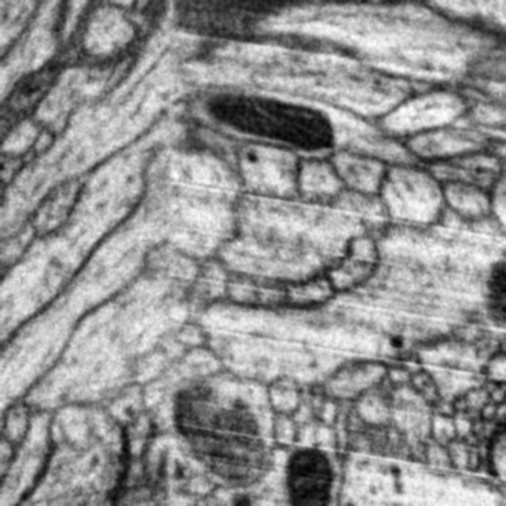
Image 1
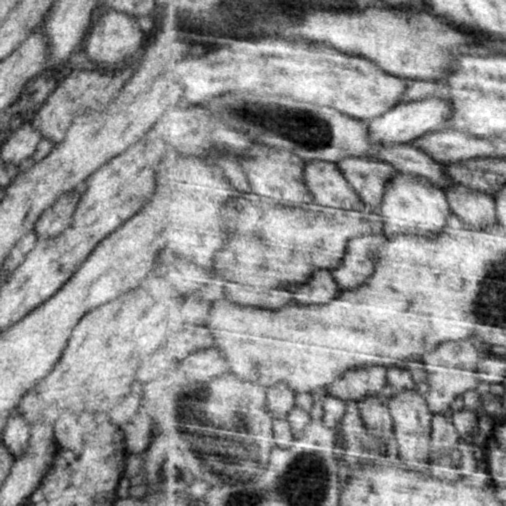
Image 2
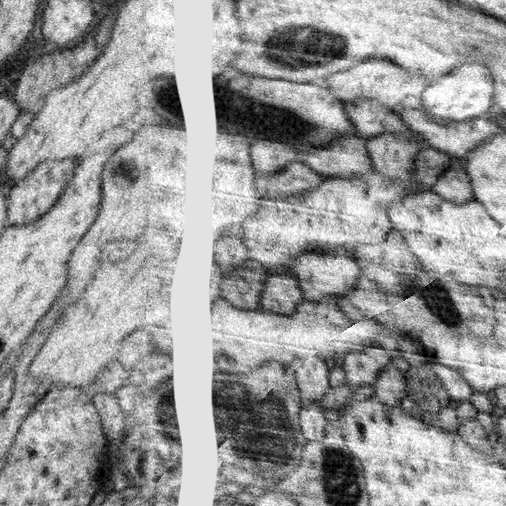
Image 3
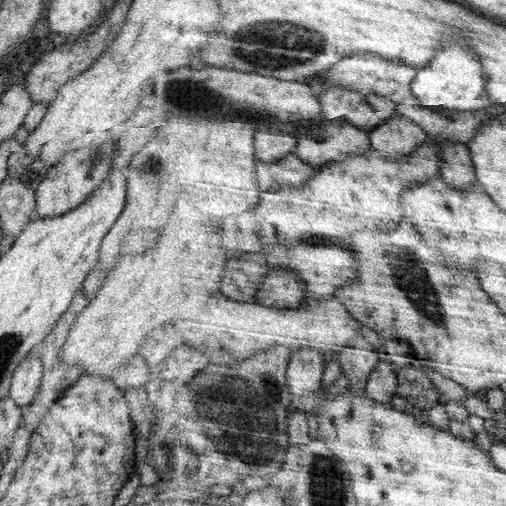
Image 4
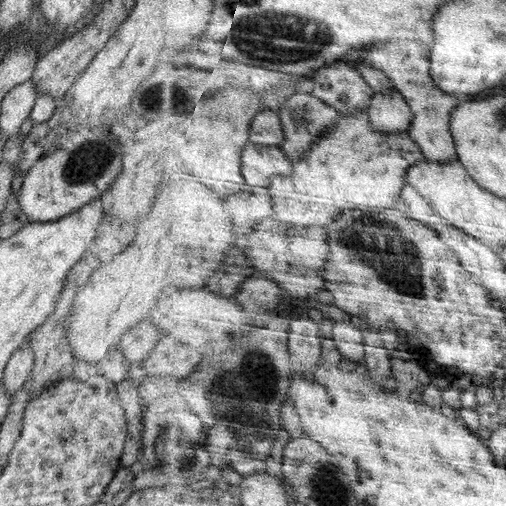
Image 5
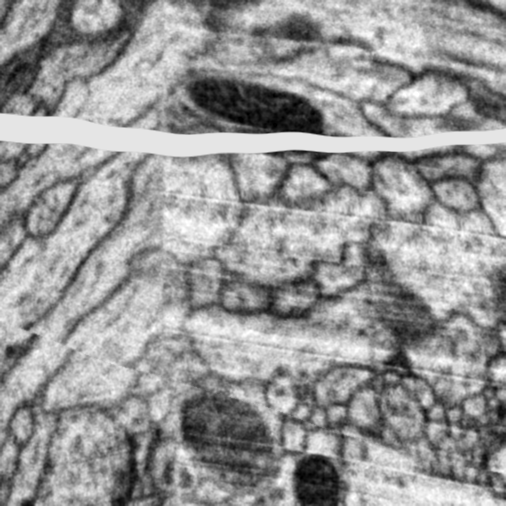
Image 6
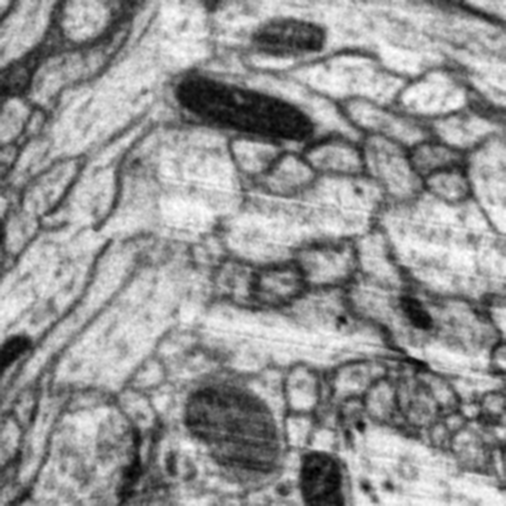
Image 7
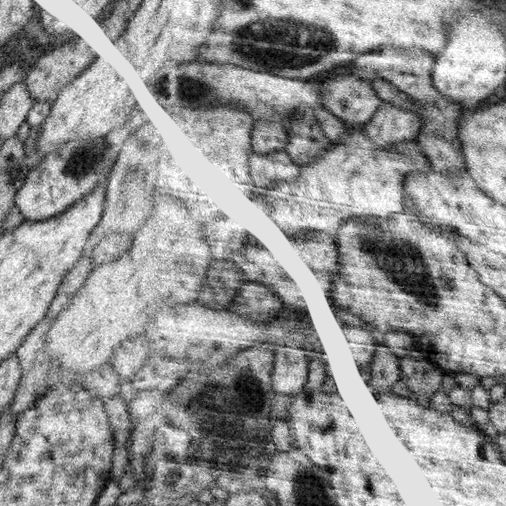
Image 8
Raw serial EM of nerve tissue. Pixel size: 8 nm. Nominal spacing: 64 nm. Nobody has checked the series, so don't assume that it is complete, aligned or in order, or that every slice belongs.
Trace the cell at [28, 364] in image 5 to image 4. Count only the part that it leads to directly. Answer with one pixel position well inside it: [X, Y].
[28, 378]

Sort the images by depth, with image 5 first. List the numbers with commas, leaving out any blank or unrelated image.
5, 8, 4, 3, 7, 6, 1, 2

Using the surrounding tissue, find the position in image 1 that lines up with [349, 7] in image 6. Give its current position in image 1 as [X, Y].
[355, 20]

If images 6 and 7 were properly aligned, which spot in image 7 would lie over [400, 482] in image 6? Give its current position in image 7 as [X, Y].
[404, 474]

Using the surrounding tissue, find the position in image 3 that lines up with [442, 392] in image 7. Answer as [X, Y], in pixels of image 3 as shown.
[452, 385]

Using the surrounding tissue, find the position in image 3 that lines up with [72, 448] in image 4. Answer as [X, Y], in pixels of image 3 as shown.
[43, 453]

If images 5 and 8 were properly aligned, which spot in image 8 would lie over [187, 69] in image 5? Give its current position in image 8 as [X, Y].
[191, 61]

